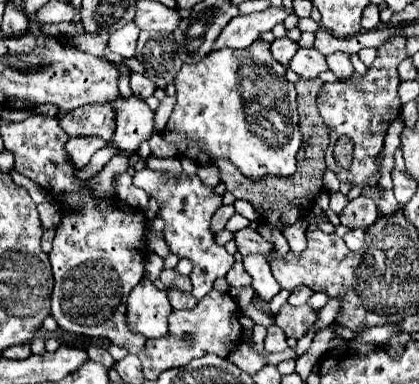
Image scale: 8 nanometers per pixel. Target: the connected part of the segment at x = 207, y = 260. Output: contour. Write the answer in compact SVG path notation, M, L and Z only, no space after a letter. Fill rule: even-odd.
M144 169L144 171L136 171L134 173L134 185L142 187L148 195L156 197L156 201L160 203L160 217L166 221L164 227L164 239L166 245L170 247L170 251L178 257L186 257L192 261L194 269L192 269L192 295L196 299L204 297L206 293L210 293L212 283L218 277L224 277L230 267L234 265L234 255L226 253L224 247L214 243L214 233L210 231L210 217L212 213L222 205L222 197L216 195L212 191L212 187L204 185L198 177L186 177L182 175L180 179L176 179L174 175L156 177L156 171Z

